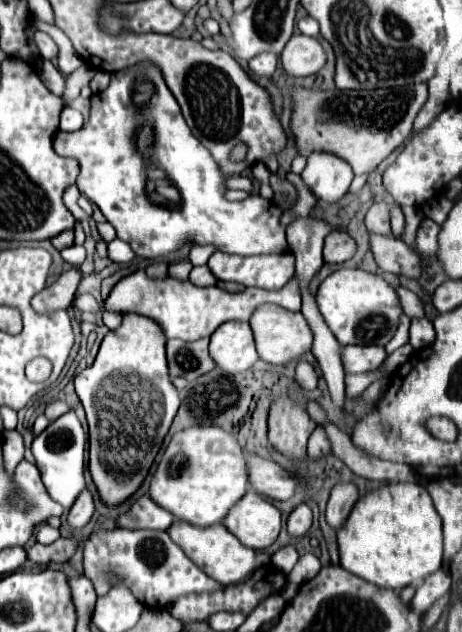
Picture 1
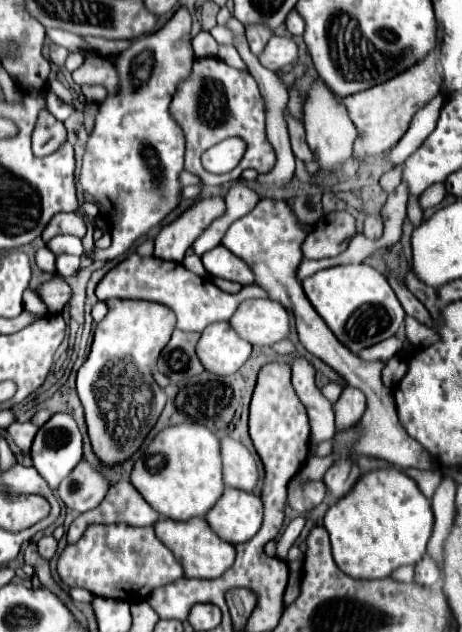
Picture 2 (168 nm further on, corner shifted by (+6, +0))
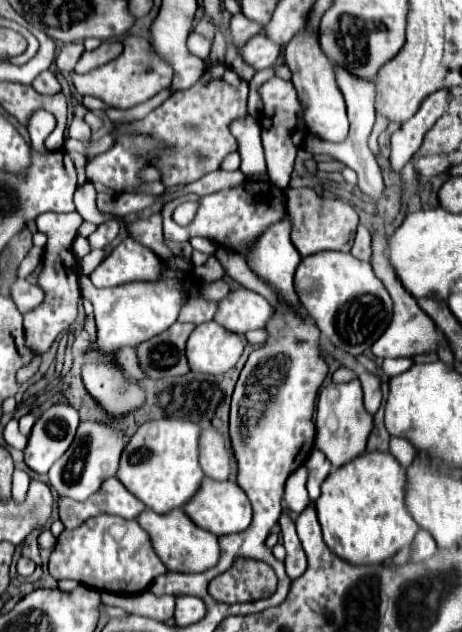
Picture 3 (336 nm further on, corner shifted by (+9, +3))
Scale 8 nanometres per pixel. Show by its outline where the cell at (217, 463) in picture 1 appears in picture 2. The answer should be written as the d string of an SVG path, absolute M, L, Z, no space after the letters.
M198 423L172 425L158 431L146 447L144 457L134 463L130 483L162 517L174 521L204 517L224 491L218 437Z

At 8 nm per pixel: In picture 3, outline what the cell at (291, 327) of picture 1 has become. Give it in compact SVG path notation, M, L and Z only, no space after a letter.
M237 288L219 302L215 322L235 334L247 334L249 330L265 328L273 316L271 304L247 288Z

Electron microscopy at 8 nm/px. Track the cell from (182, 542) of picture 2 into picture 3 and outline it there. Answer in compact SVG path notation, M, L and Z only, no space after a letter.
M179 508L167 514L145 510L141 512L137 522L143 526L143 530L147 530L147 534L151 536L153 550L171 572L187 572L187 574L203 572L219 562L219 538L213 532L197 528L197 524L193 524L189 516Z

